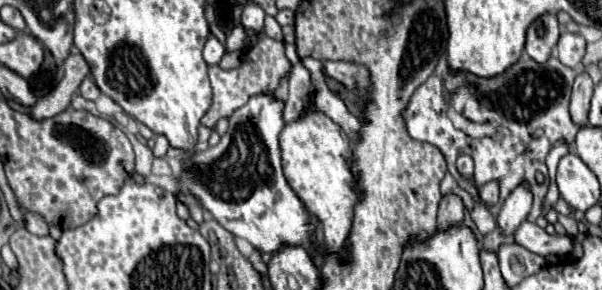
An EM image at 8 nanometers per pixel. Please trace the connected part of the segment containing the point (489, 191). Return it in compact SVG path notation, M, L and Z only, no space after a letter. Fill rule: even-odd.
M486 183L486 185L476 187L476 189L478 189L480 199L482 199L486 205L496 205L496 203L498 203L498 183Z

